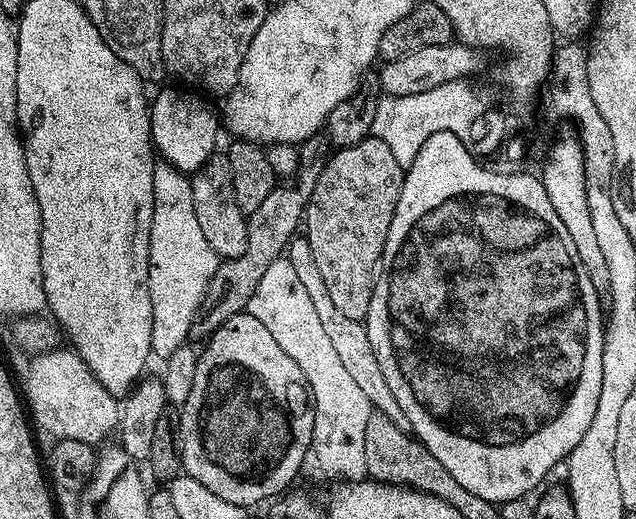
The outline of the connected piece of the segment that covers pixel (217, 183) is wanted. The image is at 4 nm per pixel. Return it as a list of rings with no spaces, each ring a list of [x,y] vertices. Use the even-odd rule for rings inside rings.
[[[227,152],[213,153],[201,169],[191,174],[190,180],[194,215],[198,215],[198,224],[202,227],[202,235],[206,235],[206,243],[214,247],[217,258],[227,259],[242,255],[242,251],[246,251],[248,218],[238,207],[238,199],[234,199],[234,171],[230,171]]]

